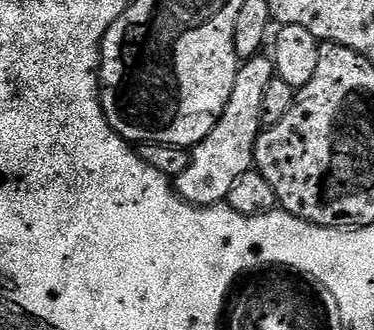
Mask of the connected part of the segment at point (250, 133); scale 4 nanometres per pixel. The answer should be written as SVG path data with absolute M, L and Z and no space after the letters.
M260 55L251 57L240 64L237 79L233 79L233 95L229 95L229 103L225 103L225 111L221 119L201 139L201 143L190 150L191 162L181 175L174 178L173 184L191 205L200 207L217 205L226 202L233 183L237 178L245 175L255 164L255 144L261 130L261 103L265 96L265 87L276 76L275 62L270 56Z

